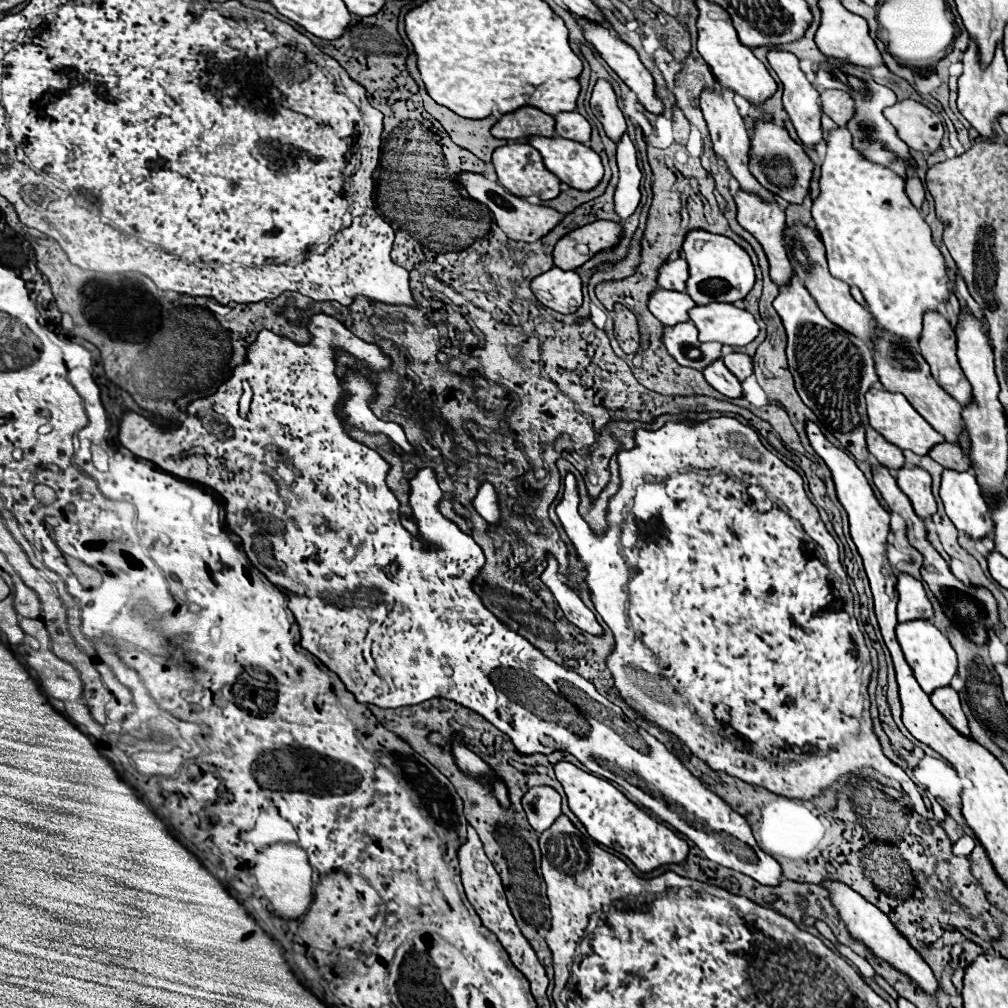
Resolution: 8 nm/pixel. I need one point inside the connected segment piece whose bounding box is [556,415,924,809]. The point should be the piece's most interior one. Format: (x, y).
(763, 642)

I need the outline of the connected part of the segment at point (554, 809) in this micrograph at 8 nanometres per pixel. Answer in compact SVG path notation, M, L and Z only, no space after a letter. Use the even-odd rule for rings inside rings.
M532 787L522 797L522 807L526 811L528 823L534 831L542 833L560 815L560 793L552 787Z

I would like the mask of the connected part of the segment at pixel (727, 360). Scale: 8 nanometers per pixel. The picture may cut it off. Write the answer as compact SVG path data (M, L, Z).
M730 353L730 355L724 355L724 365L740 379L744 381L746 377L752 375L754 371L754 363L752 363L752 357L744 355L744 353Z

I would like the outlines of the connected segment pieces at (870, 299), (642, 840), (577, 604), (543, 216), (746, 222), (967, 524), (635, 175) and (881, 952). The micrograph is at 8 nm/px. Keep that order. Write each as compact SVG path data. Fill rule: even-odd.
M832 129L826 135L826 157L822 163L820 197L812 205L812 217L816 229L826 245L826 257L830 273L848 285L856 285L878 325L904 337L906 341L918 341L922 329L922 315L926 311L936 311L936 307L950 299L952 287L948 283L948 271L938 247L932 241L932 233L920 211L910 203L904 191L904 179L892 169L876 165L860 155L852 147L852 135L844 129Z
M560 761L556 767L556 779L562 783L564 793L568 797L568 807L570 811L580 819L584 825L586 833L600 845L608 845L624 857L628 857L638 871L642 873L652 873L654 869L662 865L672 865L672 863L682 863L688 855L688 845L682 837L678 837L672 829L668 829L664 823L654 821L648 813L644 813L638 805L634 805L624 793L620 793L612 783L598 779L596 775Z
M548 555L548 567L542 573L542 583L552 591L554 599L558 601L560 609L564 611L564 617L572 625L576 625L578 629L582 629L582 631L586 631L590 635L596 635L596 637L604 635L604 631L600 627L600 623L596 621L594 613L582 603L582 599L578 597L578 593L572 591L562 581L562 577L558 575L558 563L556 563L556 559L552 555Z
M464 173L464 175L460 175L460 181L462 181L464 189L468 191L468 195L470 195L472 199L476 199L478 203L486 205L486 207L492 211L492 215L494 215L498 227L500 227L500 229L506 233L506 237L512 239L512 241L534 243L534 241L542 239L544 235L548 235L548 233L562 221L562 215L560 215L556 209L544 207L544 205L532 205L532 203L528 203L526 199L520 199L520 197L508 193L502 185L490 181L490 179L486 179L486 177L482 177L482 175Z
M738 191L734 195L736 201L736 209L738 209L738 223L756 237L756 241L762 245L768 265L770 265L770 279L778 285L784 287L784 281L788 281L788 277L792 275L790 269L790 261L786 257L786 249L784 249L784 211L778 207L776 201L764 201L762 197L754 195L754 193L746 193L746 191Z
M950 469L942 475L940 497L946 515L954 527L972 539L988 537L994 529L994 521L988 513L988 505L982 497L982 489L972 471L952 473Z
M624 133L618 141L616 163L618 163L620 179L618 179L618 187L614 195L614 205L616 205L616 213L622 219L628 219L640 203L640 179L642 179L642 173L638 169L636 149L628 133Z
M826 881L824 889L830 893L832 905L838 909L842 921L846 923L848 931L852 933L852 937L856 937L858 941L862 941L876 957L886 959L890 965L894 965L898 971L906 973L908 977L912 977L912 981L916 981L926 993L934 993L938 989L936 977L932 973L932 969L926 965L926 961L922 959L922 955L910 947L910 943L906 941L906 937L902 937L896 929L896 925L872 903L868 903L862 895L858 895L856 891L852 891L848 885L844 883L836 883L836 881Z

